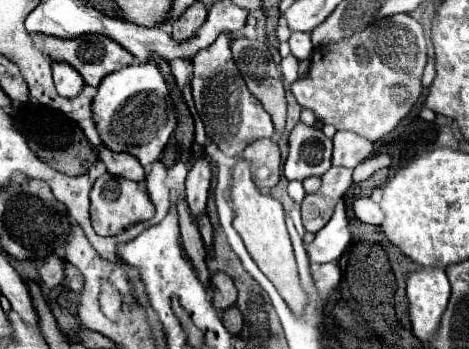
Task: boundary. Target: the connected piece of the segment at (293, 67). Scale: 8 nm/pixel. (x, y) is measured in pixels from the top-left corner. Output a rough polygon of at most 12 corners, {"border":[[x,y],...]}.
{"border":[[289,54],[281,60],[283,78],[288,83],[298,79],[298,59]]}

